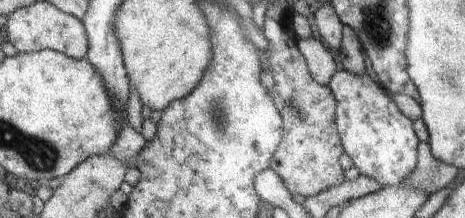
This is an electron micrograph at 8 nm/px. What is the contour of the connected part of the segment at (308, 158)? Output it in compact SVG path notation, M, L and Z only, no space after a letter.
M266 16L262 29L265 38L272 44L267 52L268 69L275 80L270 94L284 120L282 144L275 151L270 168L282 178L293 196L299 194L305 199L316 197L345 182L345 172L339 162L345 148L336 121L338 100L330 86L319 84L314 79L297 39L287 36L280 21Z

